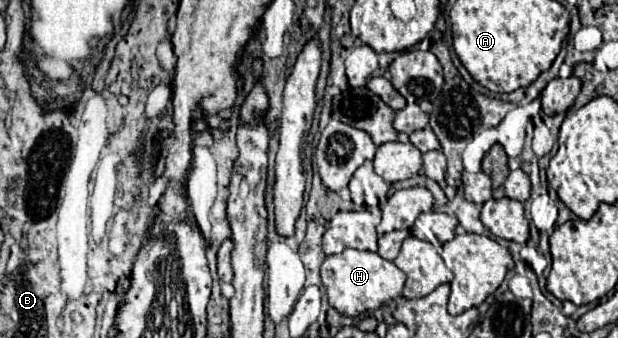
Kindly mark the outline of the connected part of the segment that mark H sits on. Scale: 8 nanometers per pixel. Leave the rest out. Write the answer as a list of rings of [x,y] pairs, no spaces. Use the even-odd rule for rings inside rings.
[[[345,248],[341,254],[327,256],[321,266],[321,278],[329,296],[329,304],[347,318],[371,314],[379,306],[399,298],[405,286],[405,272],[401,272],[393,262],[383,260],[375,252],[361,252],[353,248]]]

